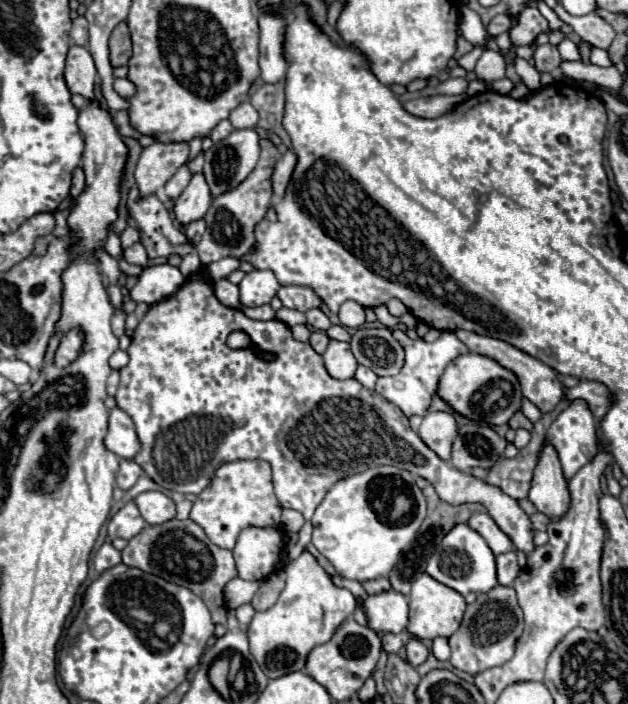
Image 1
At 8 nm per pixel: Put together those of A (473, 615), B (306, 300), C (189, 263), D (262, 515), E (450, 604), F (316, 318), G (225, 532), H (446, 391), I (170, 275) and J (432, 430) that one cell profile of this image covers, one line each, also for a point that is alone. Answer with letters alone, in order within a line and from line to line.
A
B
C
D G
E
F
H
I
J

